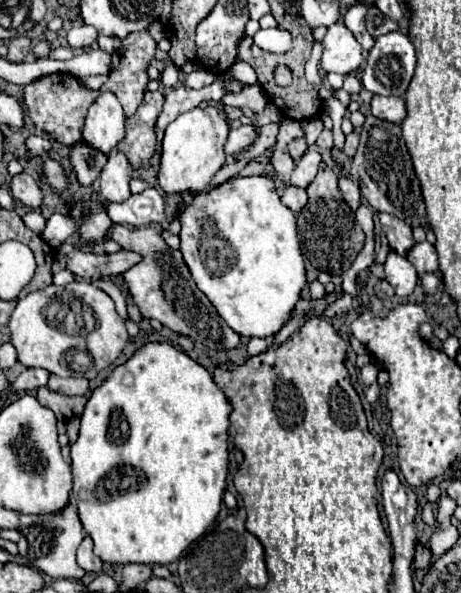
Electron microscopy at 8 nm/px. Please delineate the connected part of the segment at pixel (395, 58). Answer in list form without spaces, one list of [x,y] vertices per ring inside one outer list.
[[[402,31],[396,33],[386,33],[384,37],[378,37],[374,47],[370,49],[370,59],[366,61],[366,69],[362,71],[362,85],[364,89],[376,93],[376,95],[404,95],[412,73],[416,65],[416,49],[408,35]]]

